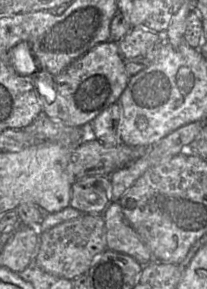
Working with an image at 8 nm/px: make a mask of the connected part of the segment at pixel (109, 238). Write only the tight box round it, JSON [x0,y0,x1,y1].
[103,201,154,266]

